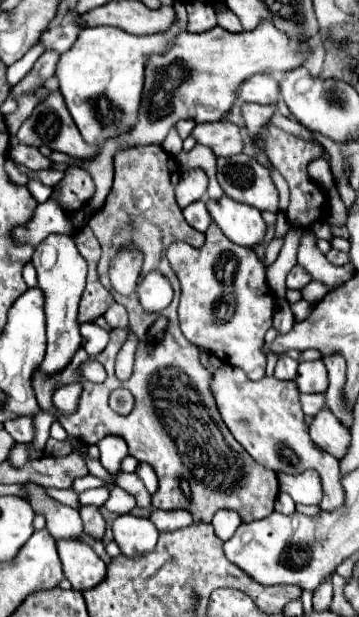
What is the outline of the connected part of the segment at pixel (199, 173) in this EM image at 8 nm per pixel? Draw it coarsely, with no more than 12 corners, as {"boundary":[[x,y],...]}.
{"boundary":[[202,169],[182,173],[176,185],[178,207],[200,201],[208,187]]}

